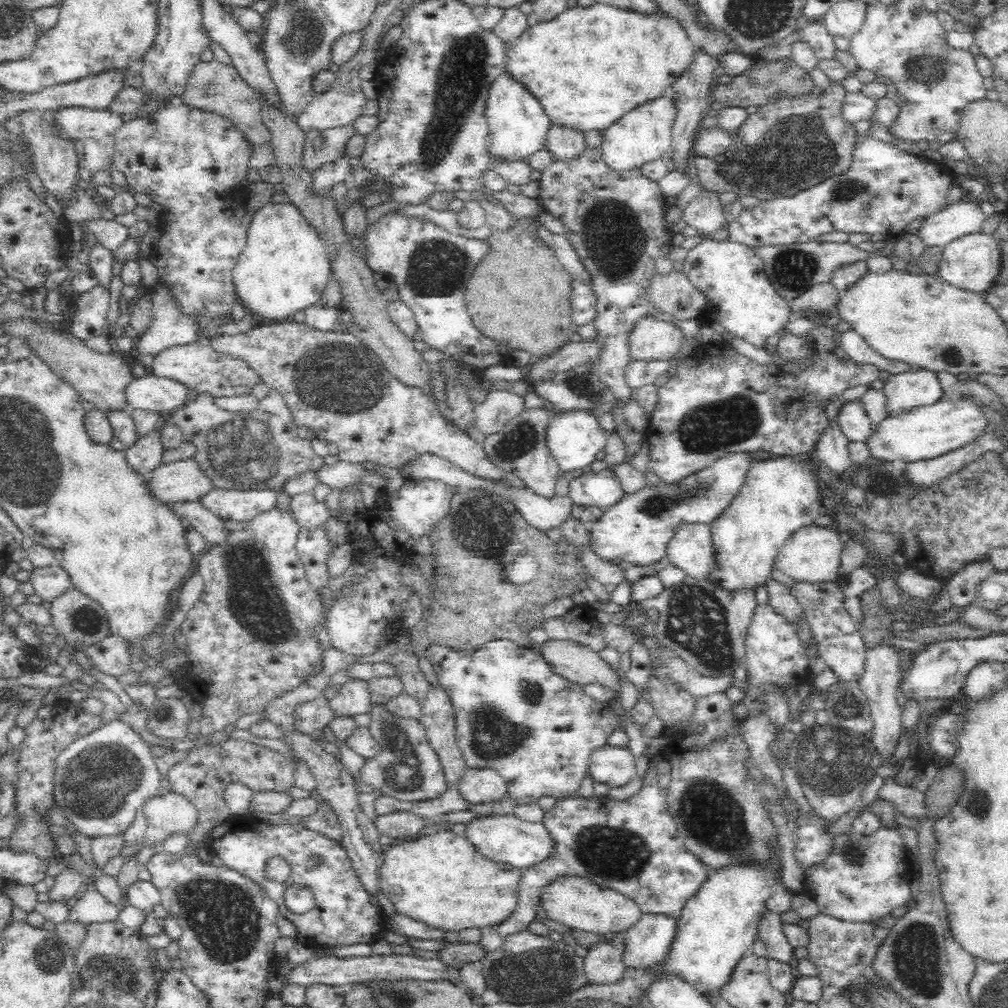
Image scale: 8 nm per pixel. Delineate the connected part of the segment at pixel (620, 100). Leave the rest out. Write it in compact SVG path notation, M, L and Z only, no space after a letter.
M597 1L591 6L567 8L554 18L528 27L506 48L505 70L536 96L552 124L574 127L581 132L602 132L630 110L663 96L664 90L694 62L696 51L680 20L662 9L642 14Z

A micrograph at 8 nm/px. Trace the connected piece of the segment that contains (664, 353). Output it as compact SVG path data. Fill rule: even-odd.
M655 316L636 320L627 336L628 353L634 360L670 361L686 340L680 326Z

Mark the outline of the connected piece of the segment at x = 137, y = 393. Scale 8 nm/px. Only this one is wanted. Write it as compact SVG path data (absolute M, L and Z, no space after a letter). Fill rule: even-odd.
M151 372L135 378L127 388L128 403L133 409L154 410L163 414L186 406L194 394L191 386Z

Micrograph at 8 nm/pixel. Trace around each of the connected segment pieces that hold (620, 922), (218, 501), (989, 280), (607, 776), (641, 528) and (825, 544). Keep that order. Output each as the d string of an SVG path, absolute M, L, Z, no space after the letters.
M564 877L548 885L543 892L542 906L550 920L556 920L572 930L606 934L626 932L640 920L643 912L636 901L617 890L602 888L582 878Z
M266 486L248 490L214 487L199 501L220 518L244 522L262 511L276 507L277 495L277 491Z
M981 232L966 234L943 247L939 271L936 275L954 288L984 297L998 284L996 280L1002 272L1002 256L1002 251L992 235L988 236Z
M606 743L592 753L587 773L608 788L624 786L637 776L635 755L628 748Z
M732 453L726 454L722 458L715 460L702 470L689 474L679 481L666 484L660 481L655 486L646 485L636 492L627 493L616 502L604 510L602 516L592 524L590 531L590 548L601 558L608 561L626 562L627 564L644 566L659 562L663 556L667 556L668 545L675 537L676 530L682 525L711 525L718 520L724 511L732 504L744 482L744 475L748 465L756 461L752 453Z
M810 524L793 532L778 550L773 569L781 571L786 576L798 582L834 582L841 566L843 539L836 534L831 526L820 527Z

